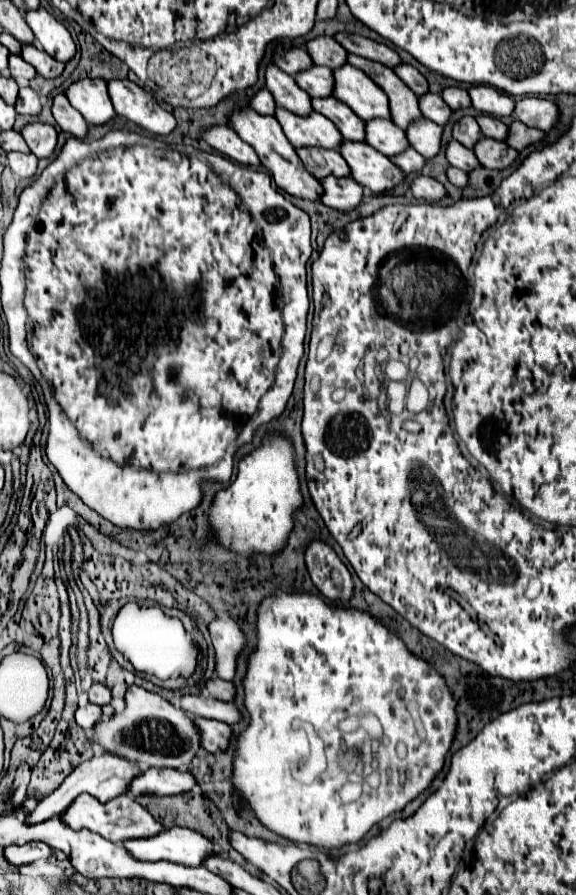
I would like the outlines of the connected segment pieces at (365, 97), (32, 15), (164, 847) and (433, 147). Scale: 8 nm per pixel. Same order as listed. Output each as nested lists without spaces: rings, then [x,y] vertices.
[[[348,63],[334,71],[332,95],[338,101],[344,101],[364,121],[374,117],[390,117],[386,93],[360,69]]]
[[[44,7],[30,9],[26,13],[26,23],[36,37],[36,45],[40,45],[48,55],[62,63],[74,57],[76,45],[72,41],[70,31],[60,21],[56,21]]]
[[[172,827],[166,829],[164,833],[158,833],[156,837],[124,841],[124,849],[128,849],[128,853],[132,853],[132,857],[136,857],[138,861],[172,861],[180,865],[202,865],[204,857],[212,853],[212,843],[206,837],[198,835],[196,831]]]
[[[420,117],[420,121],[414,121],[412,127],[406,131],[410,147],[414,147],[422,157],[430,159],[440,151],[440,137],[442,137],[442,127],[436,125],[434,121],[428,121]]]

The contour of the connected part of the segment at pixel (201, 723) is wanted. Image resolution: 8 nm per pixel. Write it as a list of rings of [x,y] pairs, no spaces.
[[[196,717],[194,725],[196,725],[196,729],[200,729],[200,745],[208,753],[224,751],[228,747],[230,725],[220,723],[216,719],[204,719],[204,717]]]

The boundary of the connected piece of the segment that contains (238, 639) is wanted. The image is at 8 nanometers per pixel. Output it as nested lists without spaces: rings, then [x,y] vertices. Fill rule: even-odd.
[[[218,615],[208,625],[212,645],[214,645],[214,659],[216,659],[216,675],[224,681],[230,681],[236,671],[236,655],[244,647],[246,639],[238,625],[228,615]]]

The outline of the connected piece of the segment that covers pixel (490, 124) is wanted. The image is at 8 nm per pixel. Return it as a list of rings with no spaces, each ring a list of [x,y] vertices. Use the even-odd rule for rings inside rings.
[[[478,115],[476,117],[478,125],[480,125],[480,131],[482,135],[486,137],[492,137],[492,139],[506,139],[506,133],[508,133],[508,125],[504,125],[500,119],[496,117],[490,117],[490,115]]]

